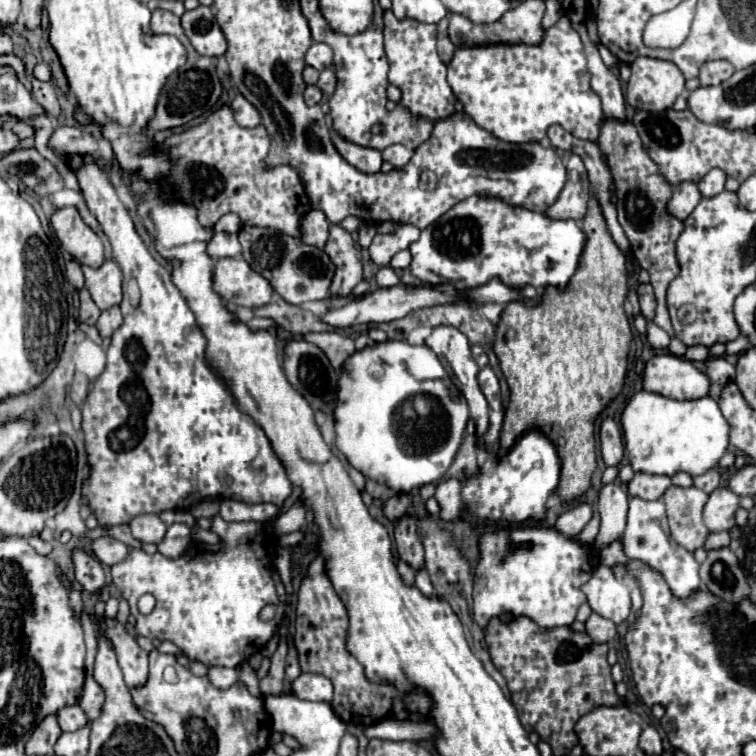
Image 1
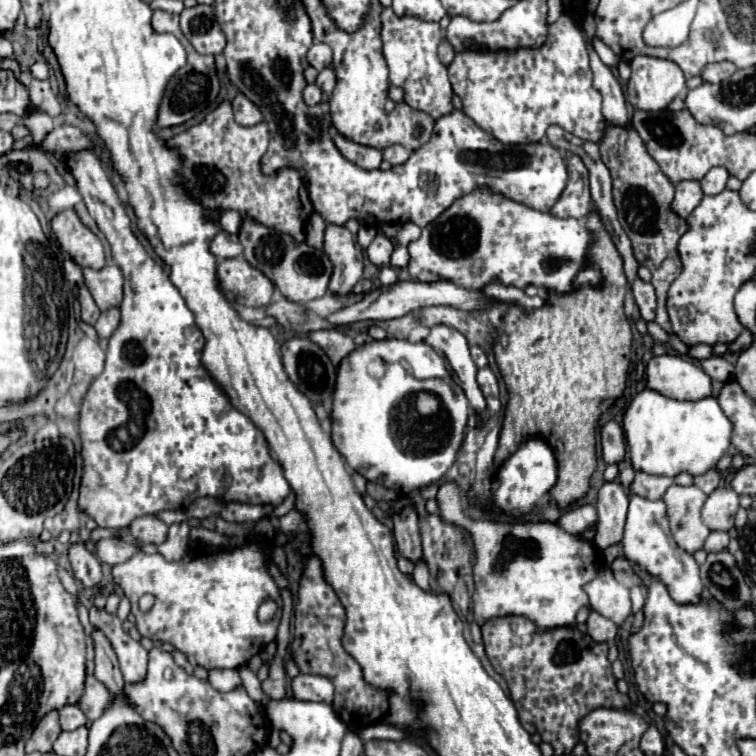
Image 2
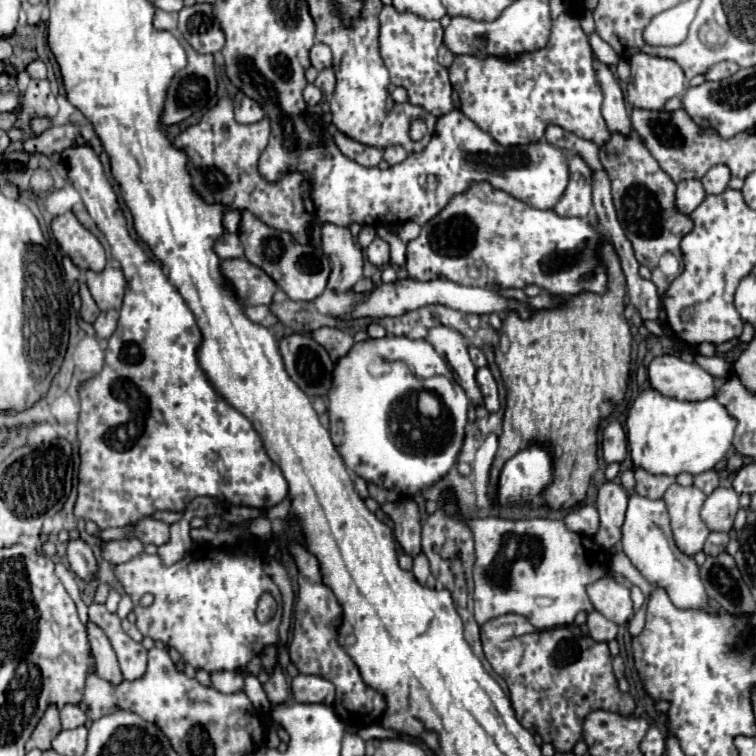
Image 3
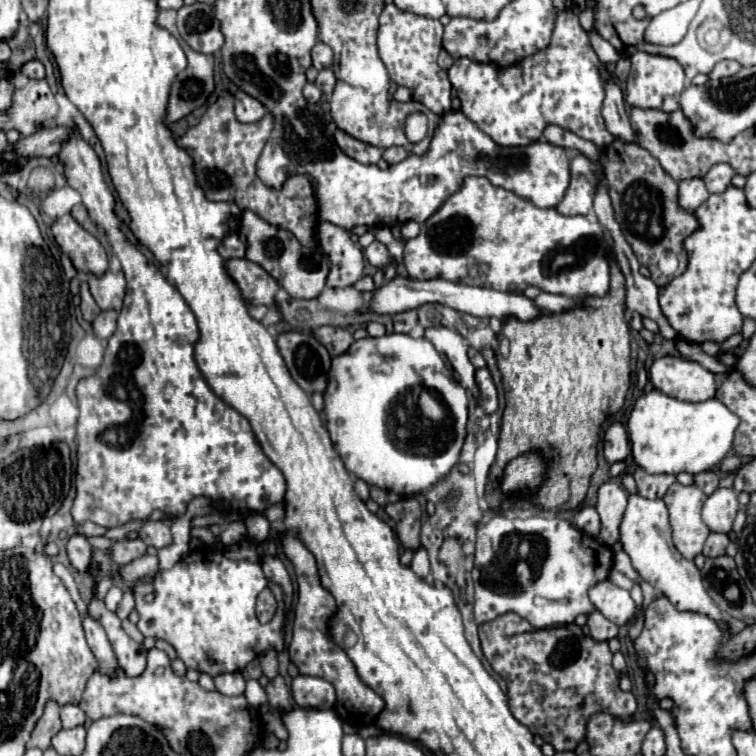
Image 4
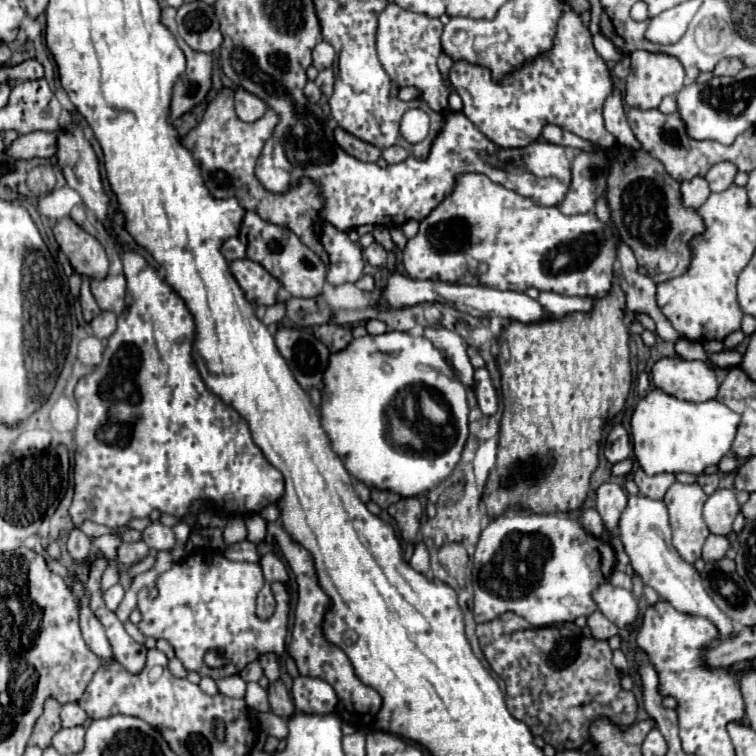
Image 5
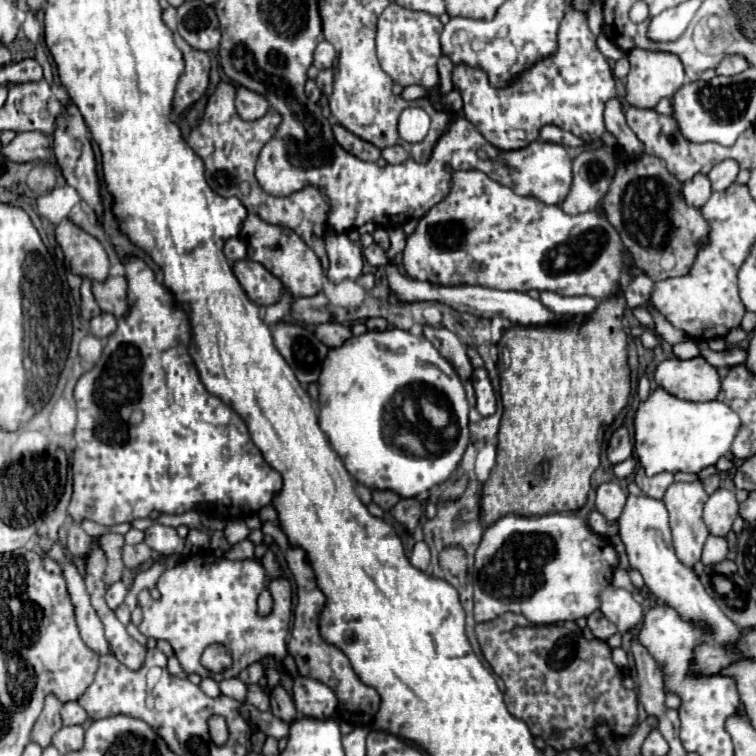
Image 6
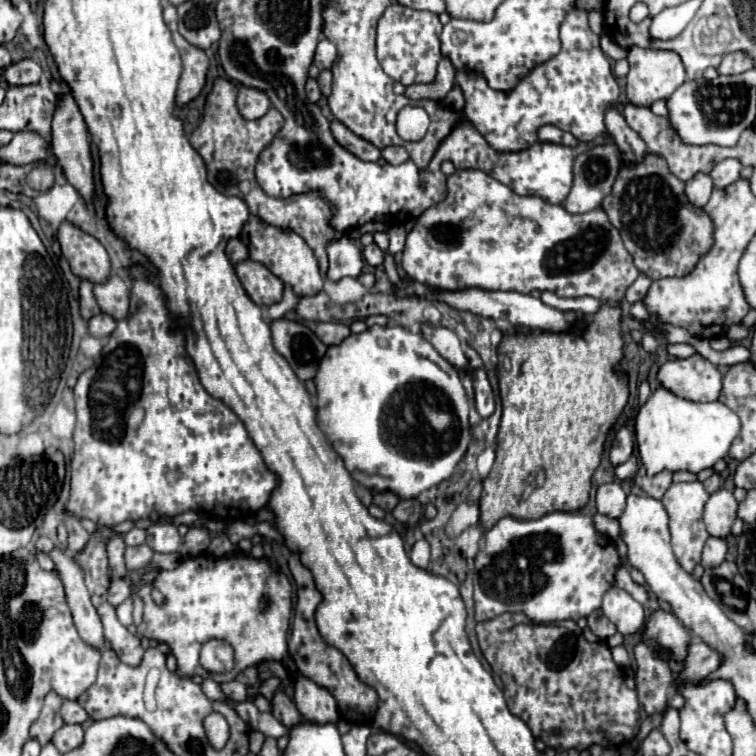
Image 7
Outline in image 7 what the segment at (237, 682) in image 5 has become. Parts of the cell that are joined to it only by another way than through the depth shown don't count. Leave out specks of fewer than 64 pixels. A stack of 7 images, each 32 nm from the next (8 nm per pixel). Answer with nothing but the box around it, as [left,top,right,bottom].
[222,680,248,702]

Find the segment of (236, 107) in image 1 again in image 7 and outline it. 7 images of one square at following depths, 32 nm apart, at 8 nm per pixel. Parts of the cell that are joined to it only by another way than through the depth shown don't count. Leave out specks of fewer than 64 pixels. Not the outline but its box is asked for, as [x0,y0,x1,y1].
[238,86,270,120]

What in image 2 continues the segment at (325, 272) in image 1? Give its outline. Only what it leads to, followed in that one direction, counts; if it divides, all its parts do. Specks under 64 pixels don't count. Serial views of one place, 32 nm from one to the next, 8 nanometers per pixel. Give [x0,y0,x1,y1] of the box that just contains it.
[238,216,332,302]

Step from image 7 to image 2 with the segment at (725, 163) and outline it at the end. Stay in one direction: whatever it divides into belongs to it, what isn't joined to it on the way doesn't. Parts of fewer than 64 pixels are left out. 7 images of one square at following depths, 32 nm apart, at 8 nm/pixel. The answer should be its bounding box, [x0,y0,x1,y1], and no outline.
[700,166,730,194]

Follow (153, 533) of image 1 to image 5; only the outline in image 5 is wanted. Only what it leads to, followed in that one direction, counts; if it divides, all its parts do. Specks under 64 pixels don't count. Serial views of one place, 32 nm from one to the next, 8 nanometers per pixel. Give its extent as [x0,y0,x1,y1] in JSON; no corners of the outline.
[142,522,178,552]

